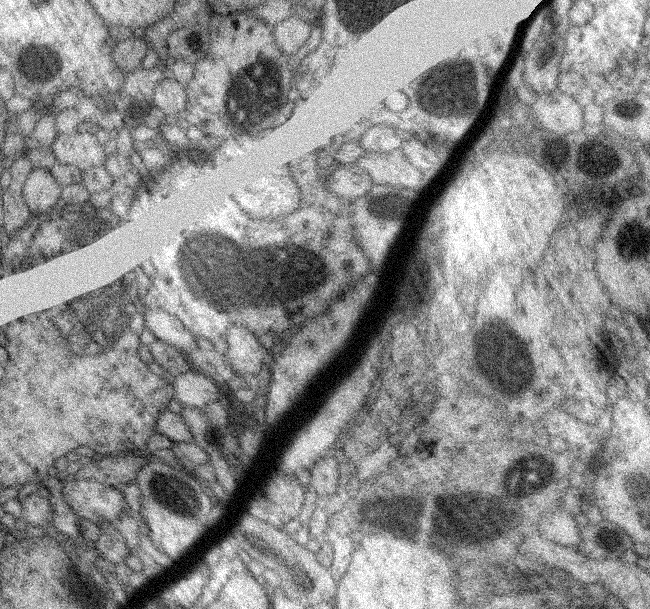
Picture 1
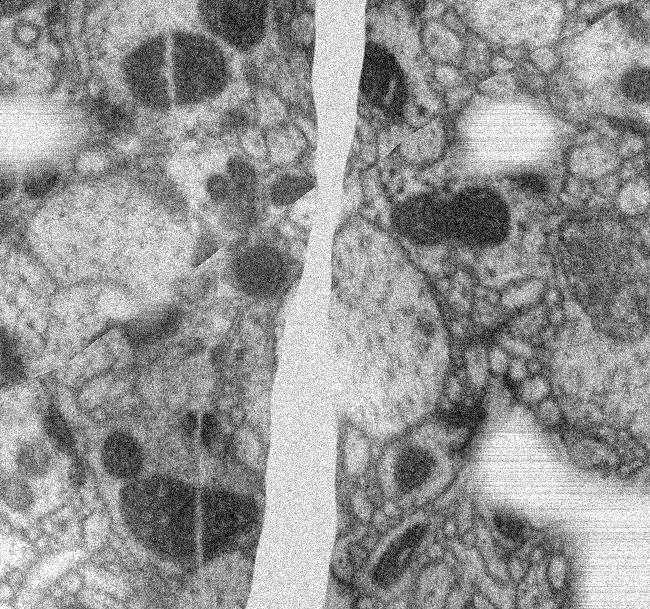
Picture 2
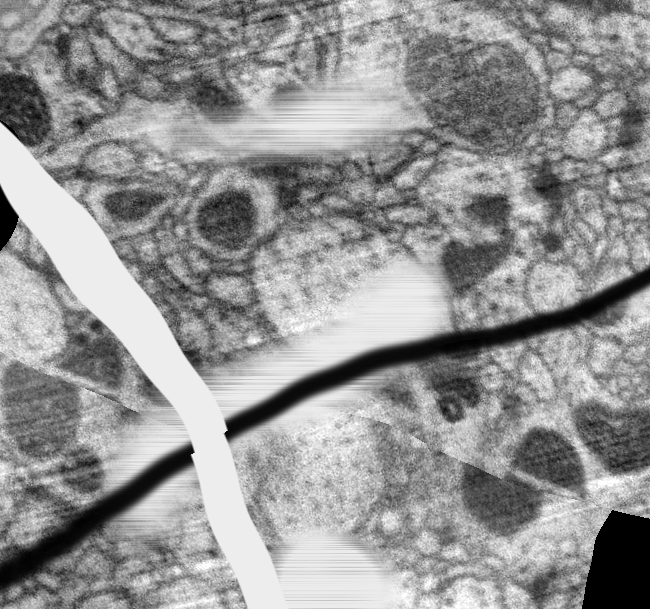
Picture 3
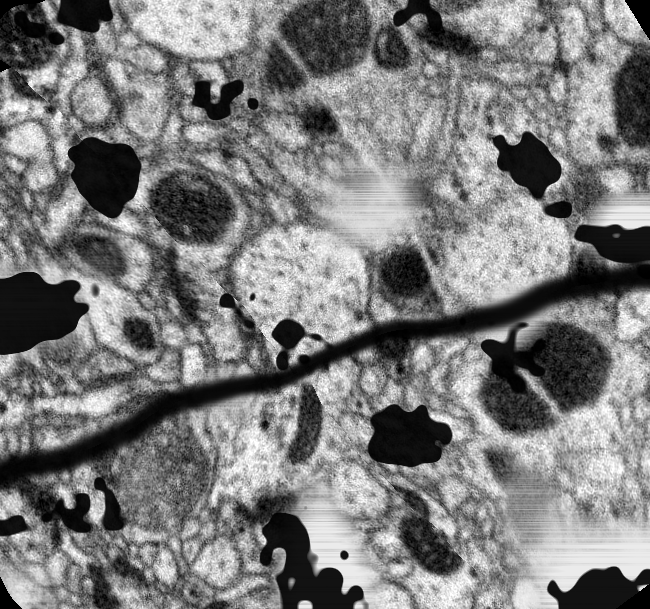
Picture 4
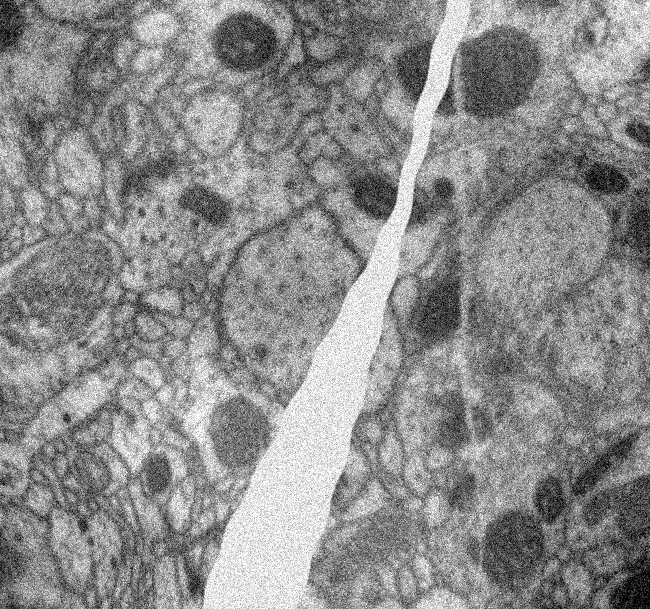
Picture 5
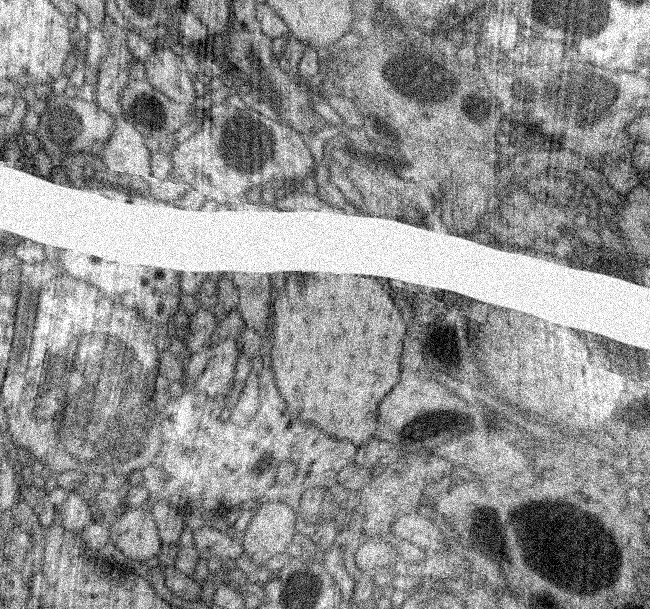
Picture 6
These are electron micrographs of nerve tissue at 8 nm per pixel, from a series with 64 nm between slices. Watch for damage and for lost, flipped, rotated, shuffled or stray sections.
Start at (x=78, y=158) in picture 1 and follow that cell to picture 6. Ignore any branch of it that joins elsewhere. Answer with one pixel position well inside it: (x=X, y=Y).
(x=132, y=534)

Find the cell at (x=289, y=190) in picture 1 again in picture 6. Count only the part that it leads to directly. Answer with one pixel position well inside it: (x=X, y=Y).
(x=269, y=532)

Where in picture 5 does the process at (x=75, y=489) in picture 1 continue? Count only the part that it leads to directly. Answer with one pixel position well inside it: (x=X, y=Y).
(x=101, y=470)

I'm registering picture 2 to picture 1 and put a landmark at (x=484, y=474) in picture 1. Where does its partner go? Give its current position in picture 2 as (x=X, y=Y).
(x=160, y=458)

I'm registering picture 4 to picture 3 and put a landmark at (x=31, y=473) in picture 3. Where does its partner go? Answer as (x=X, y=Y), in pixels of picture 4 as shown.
(x=378, y=3)

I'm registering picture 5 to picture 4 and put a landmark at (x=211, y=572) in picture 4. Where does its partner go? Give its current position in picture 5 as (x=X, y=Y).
(x=65, y=170)

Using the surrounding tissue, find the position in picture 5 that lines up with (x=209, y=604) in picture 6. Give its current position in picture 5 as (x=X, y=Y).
(x=123, y=61)

